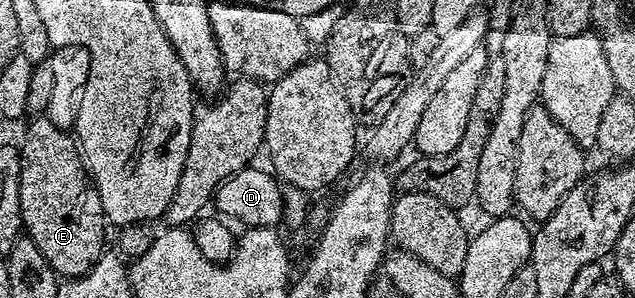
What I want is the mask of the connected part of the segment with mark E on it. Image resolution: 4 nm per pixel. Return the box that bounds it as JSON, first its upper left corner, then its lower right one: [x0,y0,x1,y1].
[20,116,108,280]

